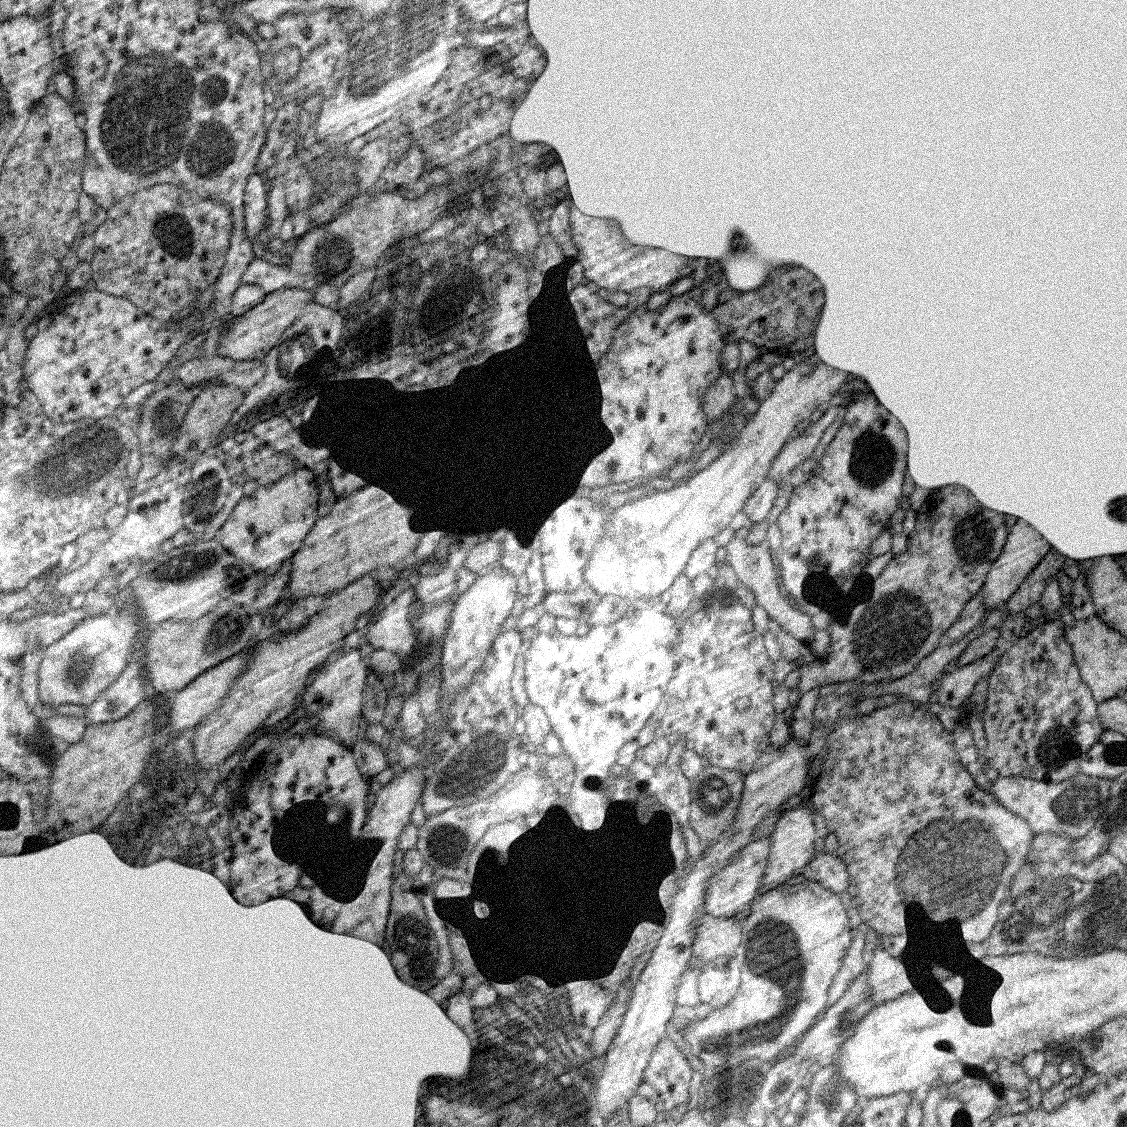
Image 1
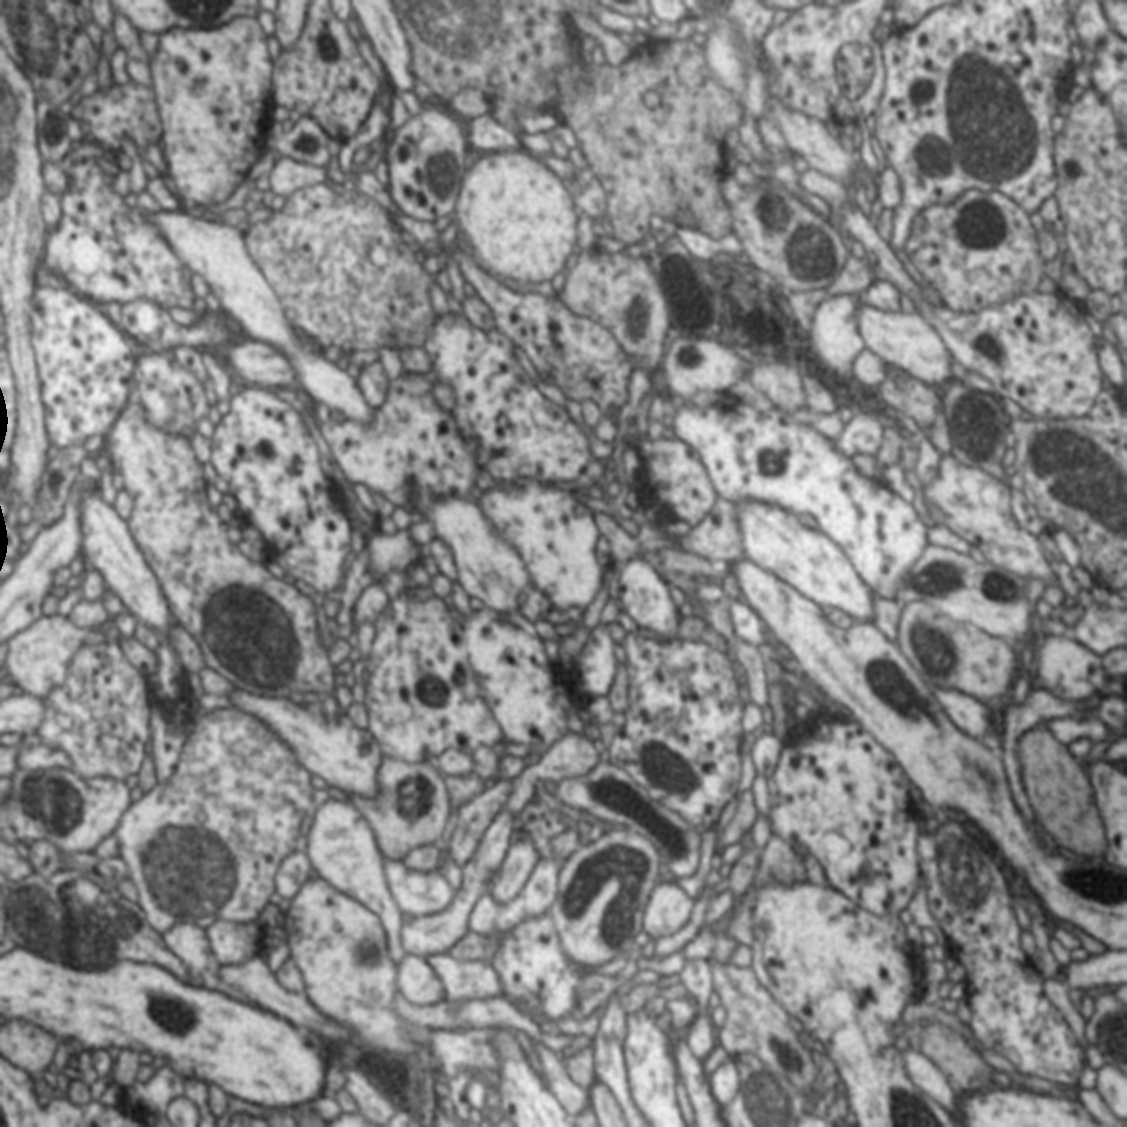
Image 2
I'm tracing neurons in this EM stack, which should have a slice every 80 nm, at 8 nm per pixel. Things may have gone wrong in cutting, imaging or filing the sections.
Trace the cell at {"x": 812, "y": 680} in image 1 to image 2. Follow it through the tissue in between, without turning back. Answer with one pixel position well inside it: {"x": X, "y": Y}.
{"x": 261, "y": 635}

